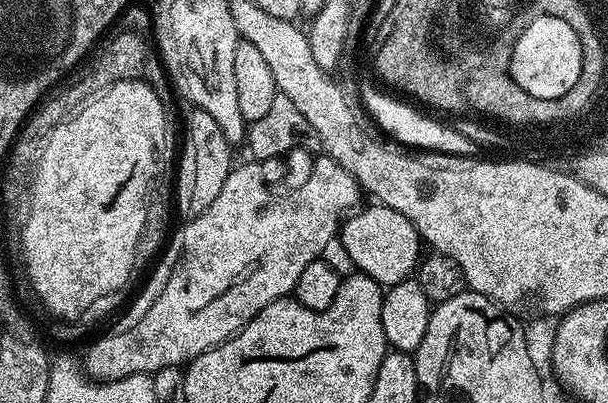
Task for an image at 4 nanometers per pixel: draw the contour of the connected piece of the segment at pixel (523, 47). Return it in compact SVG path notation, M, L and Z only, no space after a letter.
M536 16L512 43L513 53L507 60L507 66L529 92L536 93L537 96L557 96L558 93L565 92L577 78L577 69L580 68L580 44L574 39L573 32L569 32L564 20Z

